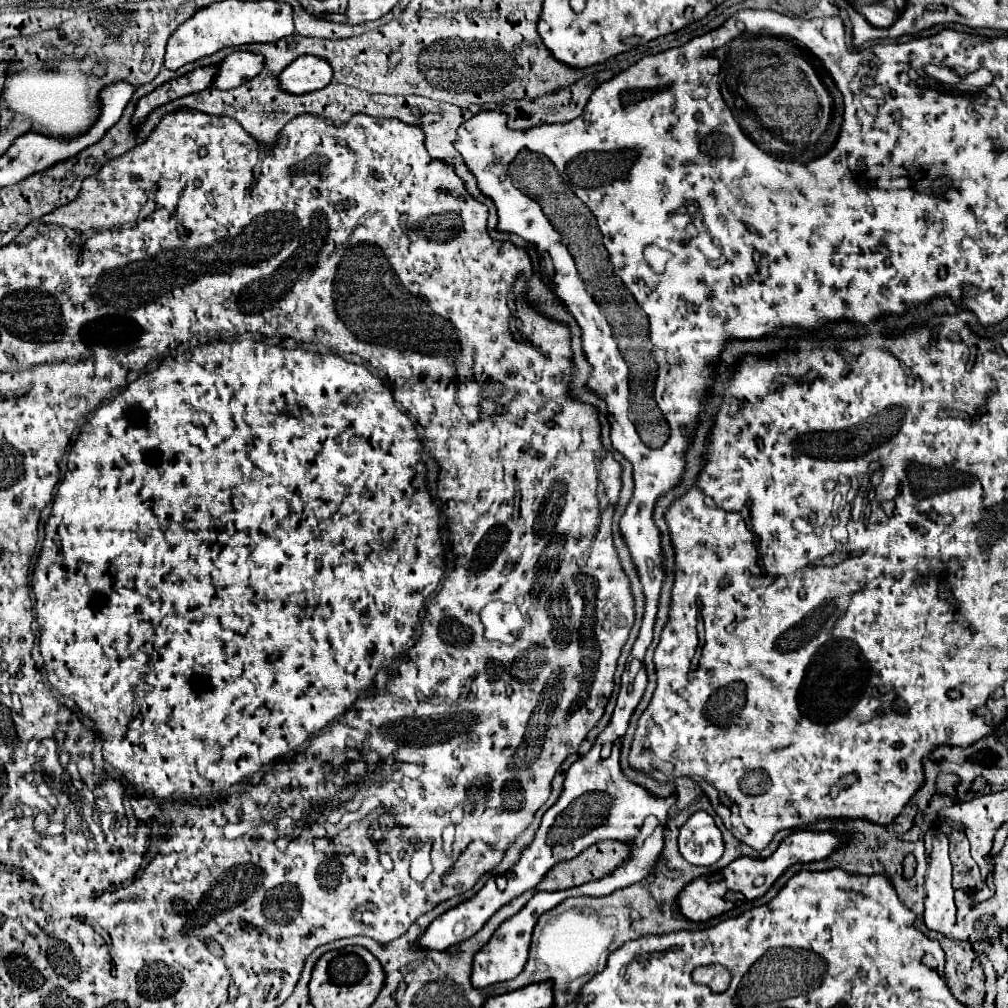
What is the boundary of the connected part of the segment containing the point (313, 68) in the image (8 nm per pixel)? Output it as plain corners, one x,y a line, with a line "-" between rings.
302,55
298,61
292,61
278,77
280,87
288,93
300,95
324,89
332,81
334,71
330,69
330,63
322,61
320,57

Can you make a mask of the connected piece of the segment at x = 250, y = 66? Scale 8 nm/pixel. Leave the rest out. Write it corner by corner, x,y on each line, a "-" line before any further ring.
234,51
230,53
218,67
218,75
214,77
214,87
232,89
242,85
244,81
256,77
262,71
262,55
252,51

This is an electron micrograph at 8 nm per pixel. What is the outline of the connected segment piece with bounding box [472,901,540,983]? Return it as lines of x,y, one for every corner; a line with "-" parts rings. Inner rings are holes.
530,901
522,907
522,911
518,911
514,917
506,919
498,931
494,931
492,939
488,941
488,945
484,945
476,957
474,957
474,965
472,965
472,983
474,981
508,981
514,979
526,965
528,959
528,947
530,947
530,937
532,937
532,929
538,921
538,913
530,907

